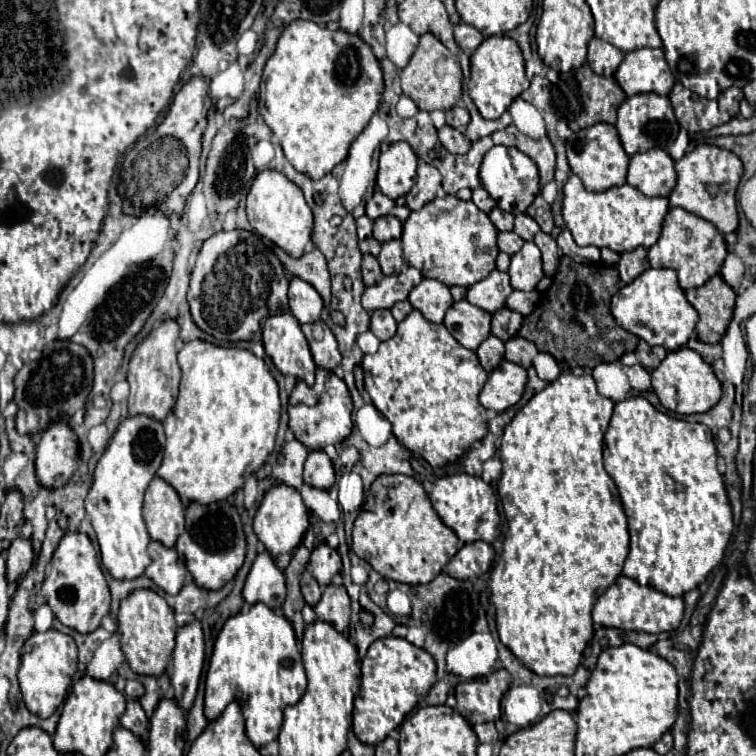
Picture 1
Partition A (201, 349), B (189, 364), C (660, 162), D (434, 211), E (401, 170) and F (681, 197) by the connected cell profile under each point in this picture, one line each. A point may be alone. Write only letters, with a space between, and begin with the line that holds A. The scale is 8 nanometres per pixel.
A B
C
D
E
F

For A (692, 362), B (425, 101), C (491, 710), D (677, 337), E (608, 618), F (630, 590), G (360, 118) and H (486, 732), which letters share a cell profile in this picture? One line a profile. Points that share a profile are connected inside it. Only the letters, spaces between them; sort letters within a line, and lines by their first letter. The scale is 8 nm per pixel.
A
B
C
D
E F
G
H

